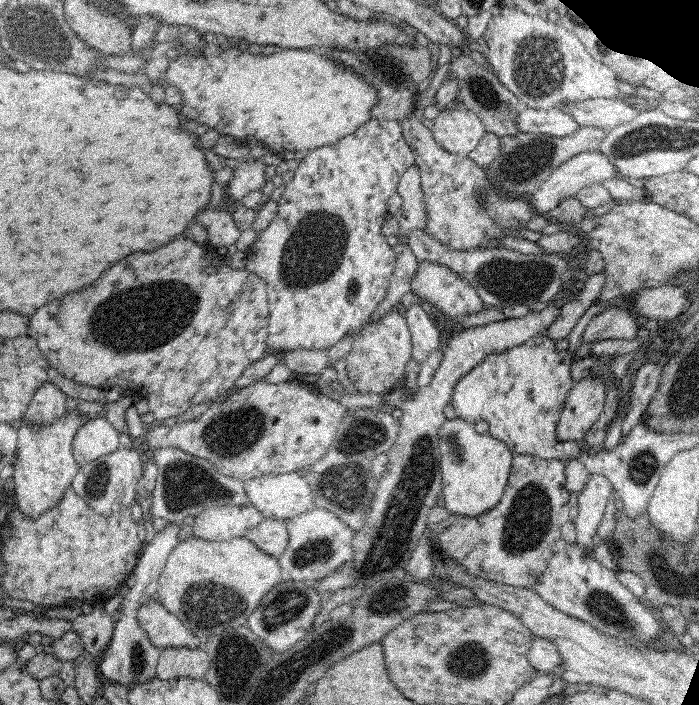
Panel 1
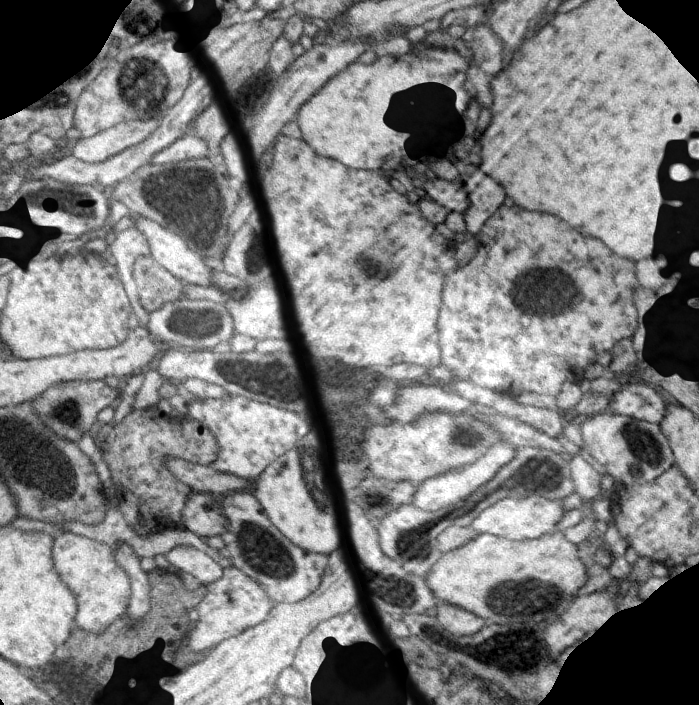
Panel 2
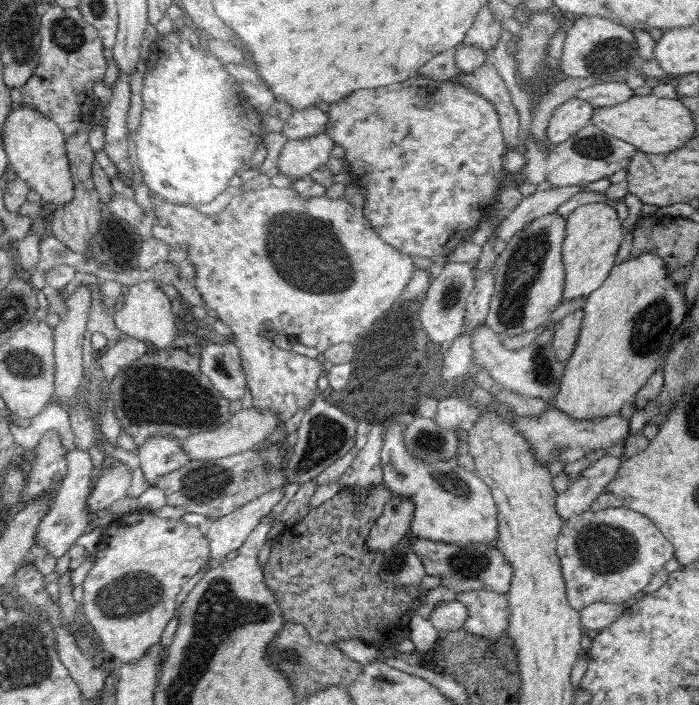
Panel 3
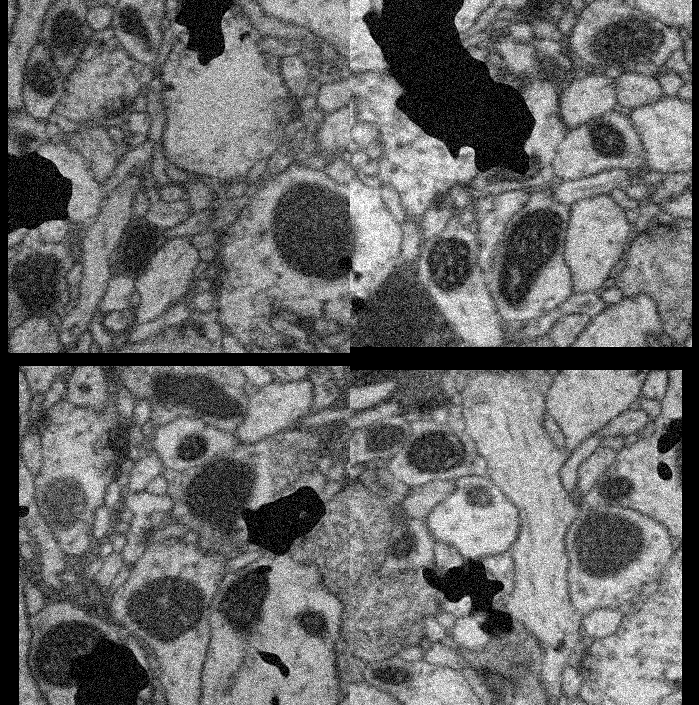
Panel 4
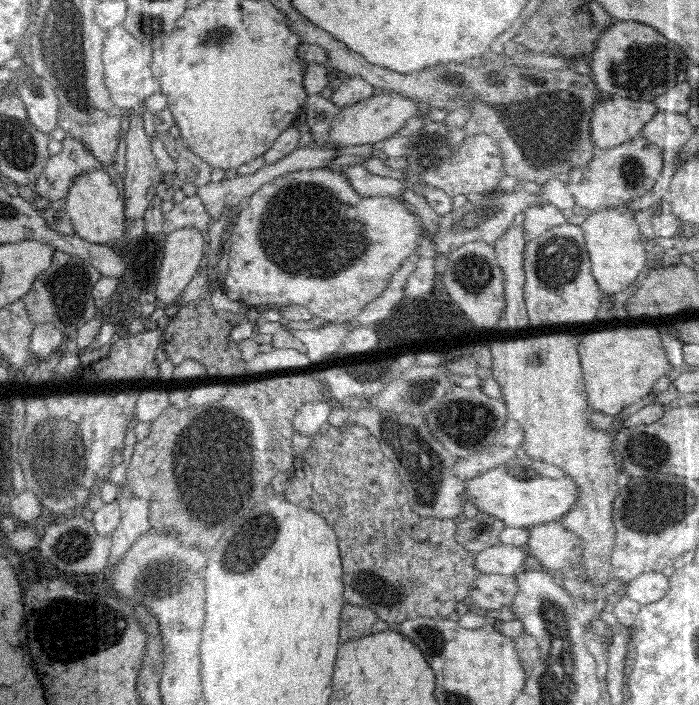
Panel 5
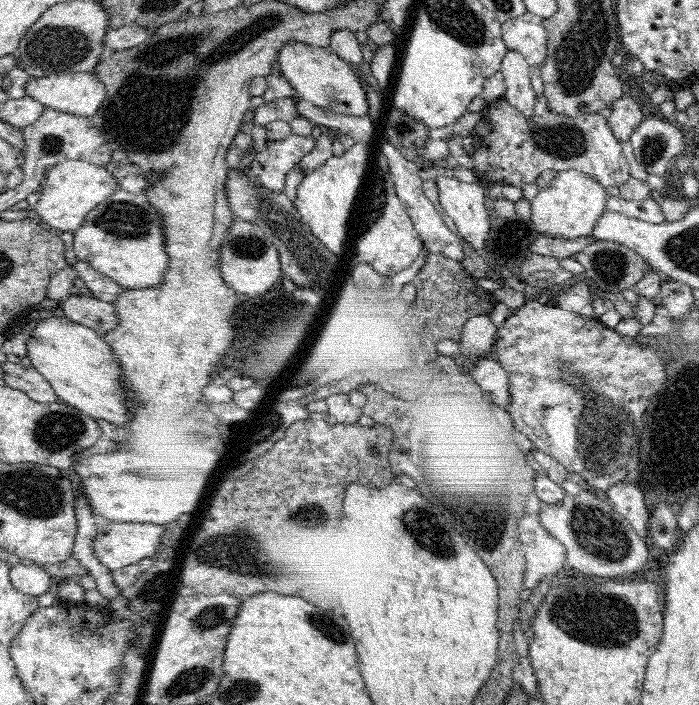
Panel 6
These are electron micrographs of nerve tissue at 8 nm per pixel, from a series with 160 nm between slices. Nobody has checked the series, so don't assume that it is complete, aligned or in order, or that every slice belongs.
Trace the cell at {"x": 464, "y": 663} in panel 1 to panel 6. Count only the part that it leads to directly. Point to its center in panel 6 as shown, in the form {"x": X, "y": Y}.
{"x": 29, "y": 509}

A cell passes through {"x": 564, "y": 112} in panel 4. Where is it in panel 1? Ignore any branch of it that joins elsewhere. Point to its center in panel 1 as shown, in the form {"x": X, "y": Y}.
{"x": 95, "y": 437}

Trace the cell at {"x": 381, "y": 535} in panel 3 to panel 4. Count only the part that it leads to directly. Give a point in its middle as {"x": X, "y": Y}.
{"x": 425, "y": 499}

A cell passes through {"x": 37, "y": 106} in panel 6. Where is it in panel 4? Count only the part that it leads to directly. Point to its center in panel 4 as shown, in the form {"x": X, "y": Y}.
{"x": 633, "y": 90}

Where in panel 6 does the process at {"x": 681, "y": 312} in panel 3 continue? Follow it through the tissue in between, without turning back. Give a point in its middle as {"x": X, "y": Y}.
{"x": 69, "y": 354}

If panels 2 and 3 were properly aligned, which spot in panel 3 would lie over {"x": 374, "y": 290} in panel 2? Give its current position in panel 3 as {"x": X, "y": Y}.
{"x": 319, "y": 284}

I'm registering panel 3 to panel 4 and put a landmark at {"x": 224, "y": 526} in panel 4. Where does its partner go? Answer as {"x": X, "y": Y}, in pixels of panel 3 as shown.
{"x": 218, "y": 513}

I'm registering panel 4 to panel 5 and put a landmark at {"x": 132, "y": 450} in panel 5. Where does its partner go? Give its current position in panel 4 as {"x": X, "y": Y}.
{"x": 152, "y": 485}

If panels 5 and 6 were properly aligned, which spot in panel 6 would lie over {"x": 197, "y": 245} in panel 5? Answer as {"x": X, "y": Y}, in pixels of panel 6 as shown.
{"x": 470, "y": 226}

